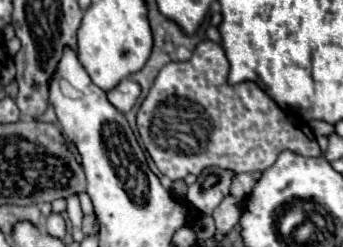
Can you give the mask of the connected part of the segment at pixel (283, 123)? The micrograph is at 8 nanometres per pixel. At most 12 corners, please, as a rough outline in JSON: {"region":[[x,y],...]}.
{"region":[[202,40],[166,64],[138,132],[170,180],[320,156],[310,126],[228,84]]}

